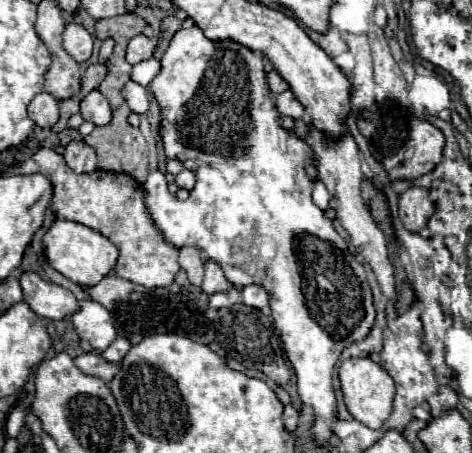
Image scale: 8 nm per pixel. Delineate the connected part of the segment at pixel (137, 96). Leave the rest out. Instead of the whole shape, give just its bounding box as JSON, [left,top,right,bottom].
[123,81,149,115]

